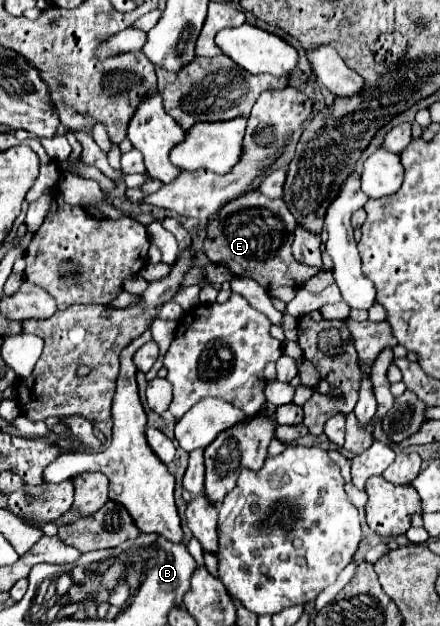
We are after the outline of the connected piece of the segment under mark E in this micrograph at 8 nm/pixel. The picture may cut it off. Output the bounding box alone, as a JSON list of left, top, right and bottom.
[204,189,318,289]

